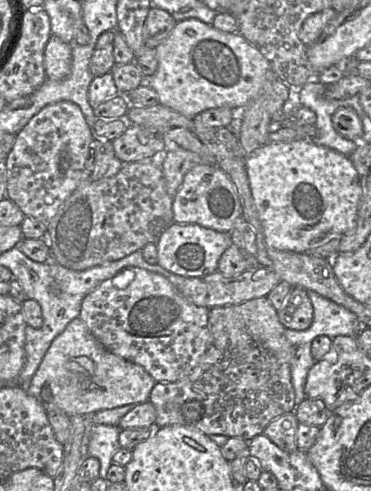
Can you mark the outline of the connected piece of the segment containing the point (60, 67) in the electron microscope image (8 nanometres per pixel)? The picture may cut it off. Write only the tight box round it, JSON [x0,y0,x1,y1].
[44,35,72,80]

